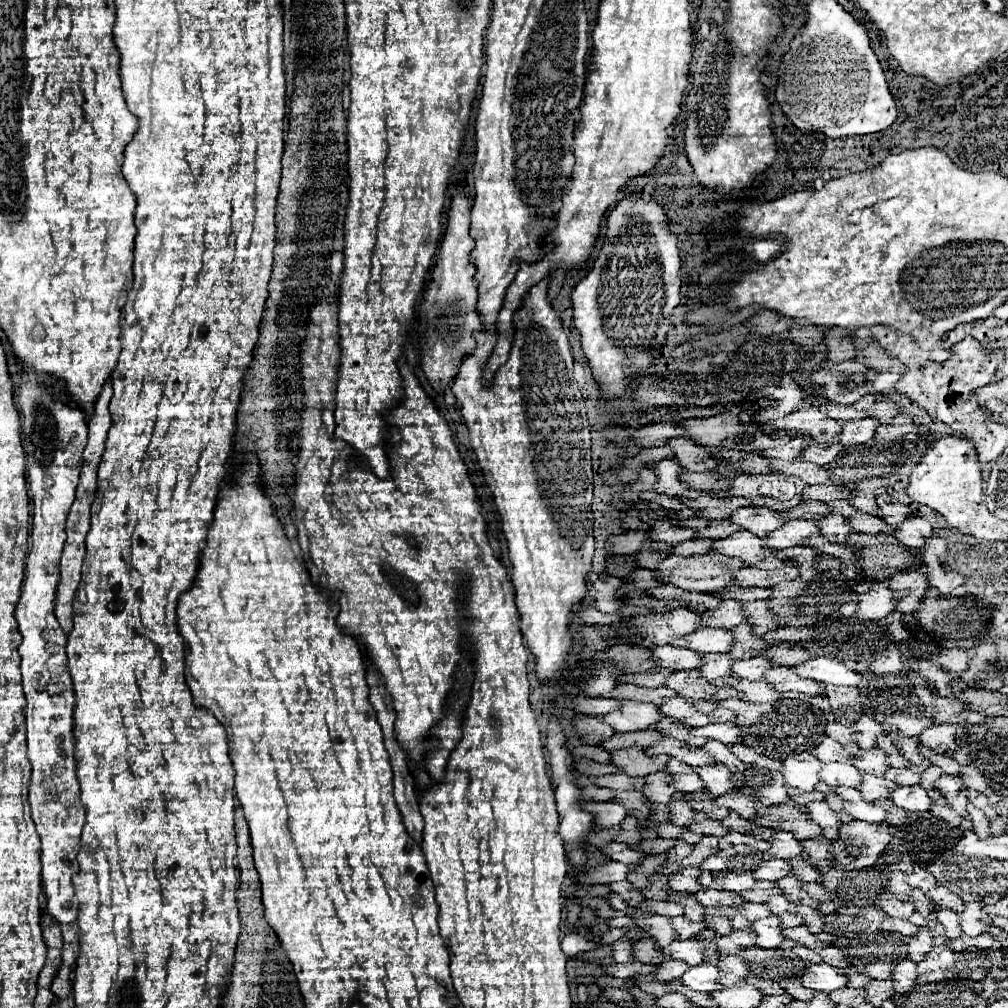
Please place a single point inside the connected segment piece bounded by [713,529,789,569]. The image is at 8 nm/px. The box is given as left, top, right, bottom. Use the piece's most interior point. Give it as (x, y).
(749, 548)

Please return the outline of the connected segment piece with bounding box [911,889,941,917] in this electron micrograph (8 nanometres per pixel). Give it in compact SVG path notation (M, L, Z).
M915 889L915 891L913 891L911 901L913 901L913 905L917 907L917 911L919 911L919 913L923 913L925 917L929 917L931 913L937 913L937 911L941 909L937 903L933 903L933 901L931 901L923 891L919 891L919 889Z

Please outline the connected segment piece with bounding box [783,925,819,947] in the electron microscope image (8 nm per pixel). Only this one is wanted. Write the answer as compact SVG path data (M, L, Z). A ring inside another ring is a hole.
M807 925L791 927L791 929L785 929L783 933L785 933L789 939L793 939L793 941L797 941L797 943L803 943L803 945L807 945L807 947L815 947L815 945L819 943L817 935L813 935Z

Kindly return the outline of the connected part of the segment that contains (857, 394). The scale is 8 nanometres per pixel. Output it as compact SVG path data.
M861 361L835 363L831 367L825 367L825 371L813 373L811 383L823 387L823 397L843 405L851 405L863 395L871 393L873 377L877 375L875 369L869 369Z

